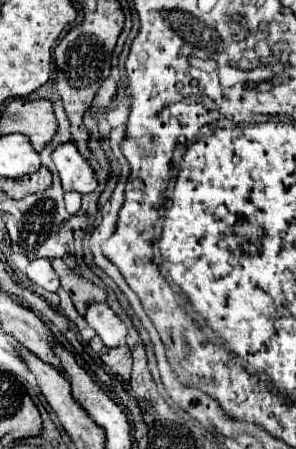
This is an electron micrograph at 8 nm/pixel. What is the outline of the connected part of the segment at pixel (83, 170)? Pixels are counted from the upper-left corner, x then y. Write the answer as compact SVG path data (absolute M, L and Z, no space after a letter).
M71 142L59 144L53 150L51 158L57 166L65 192L75 190L79 194L89 194L97 188L97 180L95 180L91 166L87 164L87 160L77 152L77 148Z

